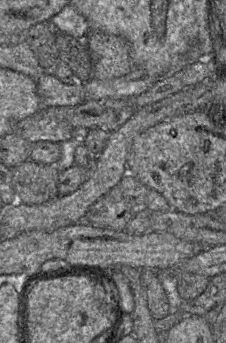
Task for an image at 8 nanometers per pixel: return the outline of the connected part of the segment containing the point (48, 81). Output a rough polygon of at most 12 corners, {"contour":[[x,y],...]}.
{"contour":[[44,72],[36,85],[44,107],[85,101],[83,81]]}

